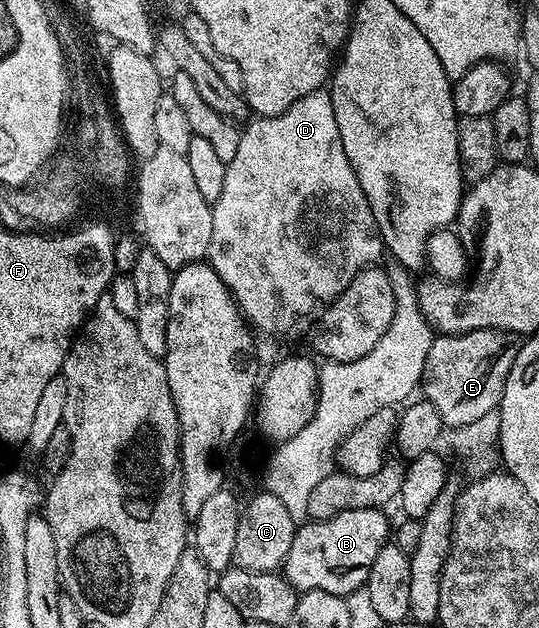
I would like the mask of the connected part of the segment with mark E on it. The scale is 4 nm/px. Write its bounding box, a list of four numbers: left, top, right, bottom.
[420,329,520,429]

